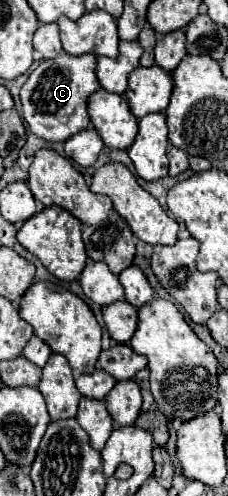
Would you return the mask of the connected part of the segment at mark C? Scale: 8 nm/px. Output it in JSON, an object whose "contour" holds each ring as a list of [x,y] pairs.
{"contour":[[[66,52],[38,64],[38,68],[28,76],[26,84],[20,90],[22,116],[34,136],[44,138],[46,142],[66,142],[80,130],[90,128],[86,100],[100,88],[94,66],[96,58],[92,54],[70,56]]]}

